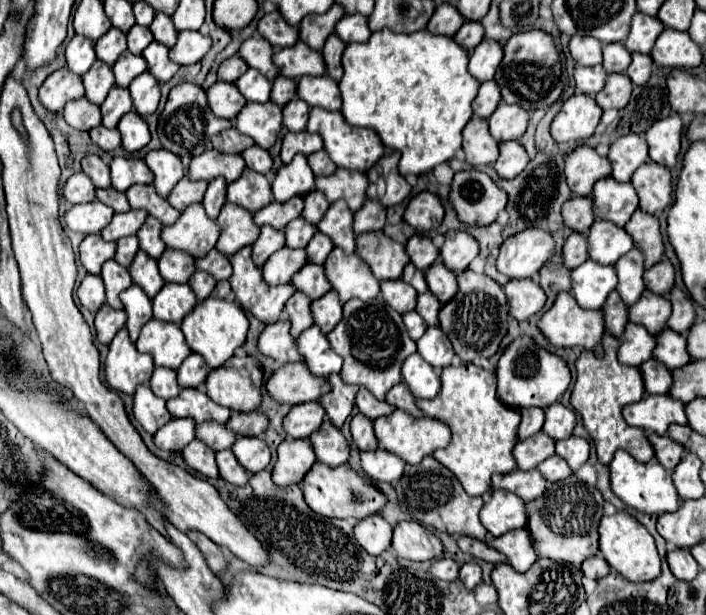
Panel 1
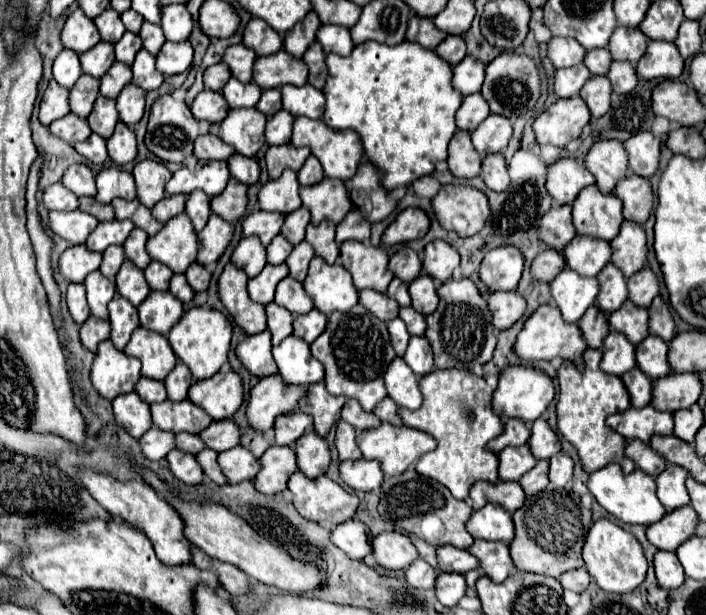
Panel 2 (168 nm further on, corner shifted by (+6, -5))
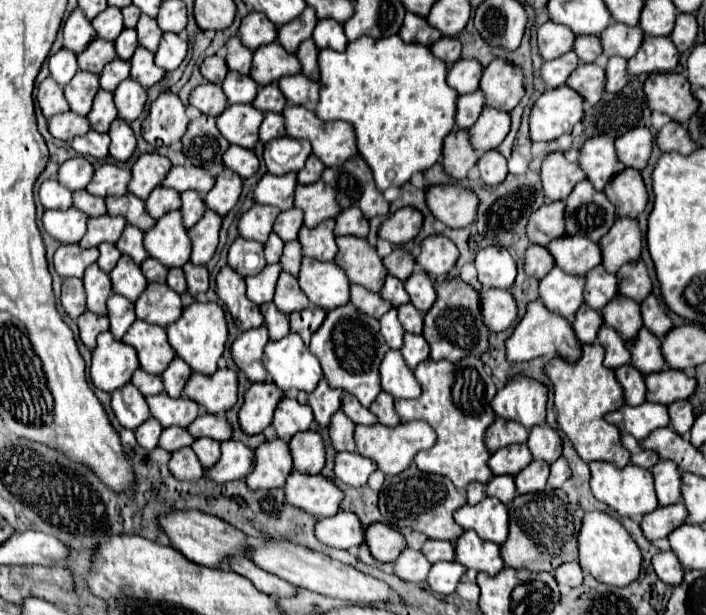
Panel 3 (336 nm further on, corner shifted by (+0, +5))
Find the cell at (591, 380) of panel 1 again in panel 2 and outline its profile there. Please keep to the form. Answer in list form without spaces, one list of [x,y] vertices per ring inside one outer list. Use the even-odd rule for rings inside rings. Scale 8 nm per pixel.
[[[588,348],[584,352],[584,362],[586,368],[580,372],[570,360],[562,364],[558,370],[558,382],[560,382],[560,398],[556,404],[558,412],[558,430],[560,434],[576,446],[582,468],[586,472],[596,472],[598,468],[604,468],[610,462],[618,462],[626,474],[634,472],[636,464],[624,456],[626,448],[626,438],[622,438],[618,432],[608,428],[606,416],[624,412],[630,406],[628,400],[628,390],[624,388],[622,380],[614,374],[606,374],[600,370],[600,360],[602,360],[602,350]]]

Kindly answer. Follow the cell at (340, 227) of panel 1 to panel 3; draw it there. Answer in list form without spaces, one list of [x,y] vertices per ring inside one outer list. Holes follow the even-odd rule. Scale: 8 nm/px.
[[[326,220],[326,222],[318,224],[316,228],[302,226],[300,234],[298,234],[298,242],[302,246],[302,256],[322,260],[322,262],[332,260],[338,252],[332,230],[334,230],[334,220]]]

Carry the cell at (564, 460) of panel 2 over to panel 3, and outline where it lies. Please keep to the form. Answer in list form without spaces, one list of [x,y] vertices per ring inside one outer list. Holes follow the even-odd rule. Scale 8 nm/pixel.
[[[558,458],[554,462],[554,466],[550,466],[550,468],[552,470],[550,470],[550,476],[548,476],[548,484],[552,488],[560,488],[570,478],[570,466],[568,466],[568,462],[564,458]]]

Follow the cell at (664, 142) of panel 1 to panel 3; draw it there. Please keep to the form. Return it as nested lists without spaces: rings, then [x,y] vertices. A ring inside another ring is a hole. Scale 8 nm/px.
[[[648,128],[628,130],[624,136],[620,136],[614,142],[620,164],[636,170],[642,170],[646,166],[652,154],[652,144],[654,144],[654,136],[650,134]]]

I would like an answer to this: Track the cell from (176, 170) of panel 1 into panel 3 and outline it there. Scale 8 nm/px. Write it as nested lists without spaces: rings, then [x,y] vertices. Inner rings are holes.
[[[142,154],[132,166],[132,180],[128,184],[128,192],[146,200],[148,194],[160,186],[170,170],[170,160],[160,154]]]

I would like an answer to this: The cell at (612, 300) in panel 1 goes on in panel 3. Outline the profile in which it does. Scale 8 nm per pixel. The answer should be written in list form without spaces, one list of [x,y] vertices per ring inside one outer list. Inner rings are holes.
[[[582,304],[582,306],[578,308],[578,314],[576,314],[574,322],[572,322],[572,328],[574,328],[574,332],[576,332],[578,342],[582,342],[582,344],[592,344],[592,342],[596,340],[596,334],[598,334],[598,330],[600,330],[600,326],[602,326],[600,312],[596,312],[596,310],[592,310],[590,306]]]

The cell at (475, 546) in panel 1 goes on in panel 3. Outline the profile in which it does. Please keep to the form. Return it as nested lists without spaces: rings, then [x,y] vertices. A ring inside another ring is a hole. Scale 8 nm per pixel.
[[[426,540],[420,550],[430,564],[436,564],[440,560],[454,560],[454,546],[444,540]]]

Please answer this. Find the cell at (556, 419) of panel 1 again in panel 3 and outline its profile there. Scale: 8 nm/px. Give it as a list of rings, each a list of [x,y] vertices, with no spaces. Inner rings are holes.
[[[546,424],[544,426],[534,426],[530,430],[530,436],[528,436],[526,444],[532,452],[532,458],[540,460],[540,462],[546,462],[546,464],[556,462],[562,454],[562,440],[560,440],[558,432],[552,430]]]

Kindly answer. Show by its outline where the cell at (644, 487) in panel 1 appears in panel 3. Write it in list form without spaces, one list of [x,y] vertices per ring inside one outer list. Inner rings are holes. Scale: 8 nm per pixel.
[[[590,462],[590,490],[598,502],[608,504],[618,516],[630,516],[638,518],[648,514],[650,510],[658,508],[656,492],[654,492],[654,482],[652,482],[652,472],[642,470],[640,466],[628,464],[626,468],[616,468],[610,462]]]

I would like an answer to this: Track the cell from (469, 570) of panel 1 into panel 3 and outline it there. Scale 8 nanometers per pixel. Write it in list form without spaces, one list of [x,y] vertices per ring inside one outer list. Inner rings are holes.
[[[438,562],[432,564],[432,570],[428,574],[428,586],[438,594],[452,594],[462,578],[466,568],[458,562]]]

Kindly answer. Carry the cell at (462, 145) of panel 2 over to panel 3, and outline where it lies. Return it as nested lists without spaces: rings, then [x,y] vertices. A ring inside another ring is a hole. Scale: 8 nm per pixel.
[[[452,130],[444,138],[442,148],[442,168],[456,180],[466,178],[468,170],[476,164],[478,152],[472,148],[466,130]]]

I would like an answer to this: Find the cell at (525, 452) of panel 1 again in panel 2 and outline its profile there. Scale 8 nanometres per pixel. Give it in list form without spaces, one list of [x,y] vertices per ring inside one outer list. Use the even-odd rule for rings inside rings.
[[[528,444],[516,446],[516,448],[504,448],[498,454],[498,460],[500,460],[498,476],[504,482],[506,480],[520,480],[536,464],[536,458],[532,456]]]

